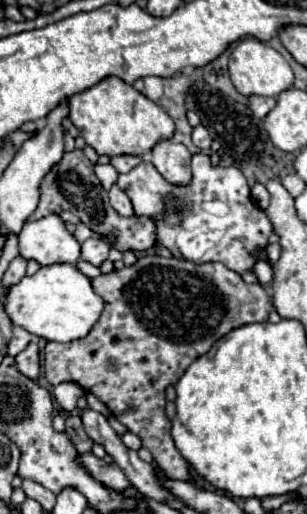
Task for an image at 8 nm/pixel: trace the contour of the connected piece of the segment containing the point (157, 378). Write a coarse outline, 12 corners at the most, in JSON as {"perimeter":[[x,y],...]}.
{"perimeter":[[149,254],[93,280],[105,310],[49,342],[75,382],[193,482],[165,390],[227,332],[267,322],[261,284]]}

